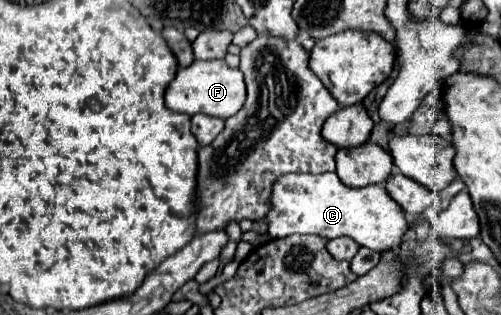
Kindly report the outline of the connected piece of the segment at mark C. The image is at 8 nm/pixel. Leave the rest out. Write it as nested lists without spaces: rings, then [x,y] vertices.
[[[335,172],[327,174],[285,174],[281,182],[275,184],[271,196],[273,210],[267,214],[269,234],[273,238],[285,238],[291,234],[317,234],[321,238],[349,236],[359,246],[375,252],[387,252],[403,244],[409,222],[399,204],[385,192],[383,186],[349,188],[341,184]]]

